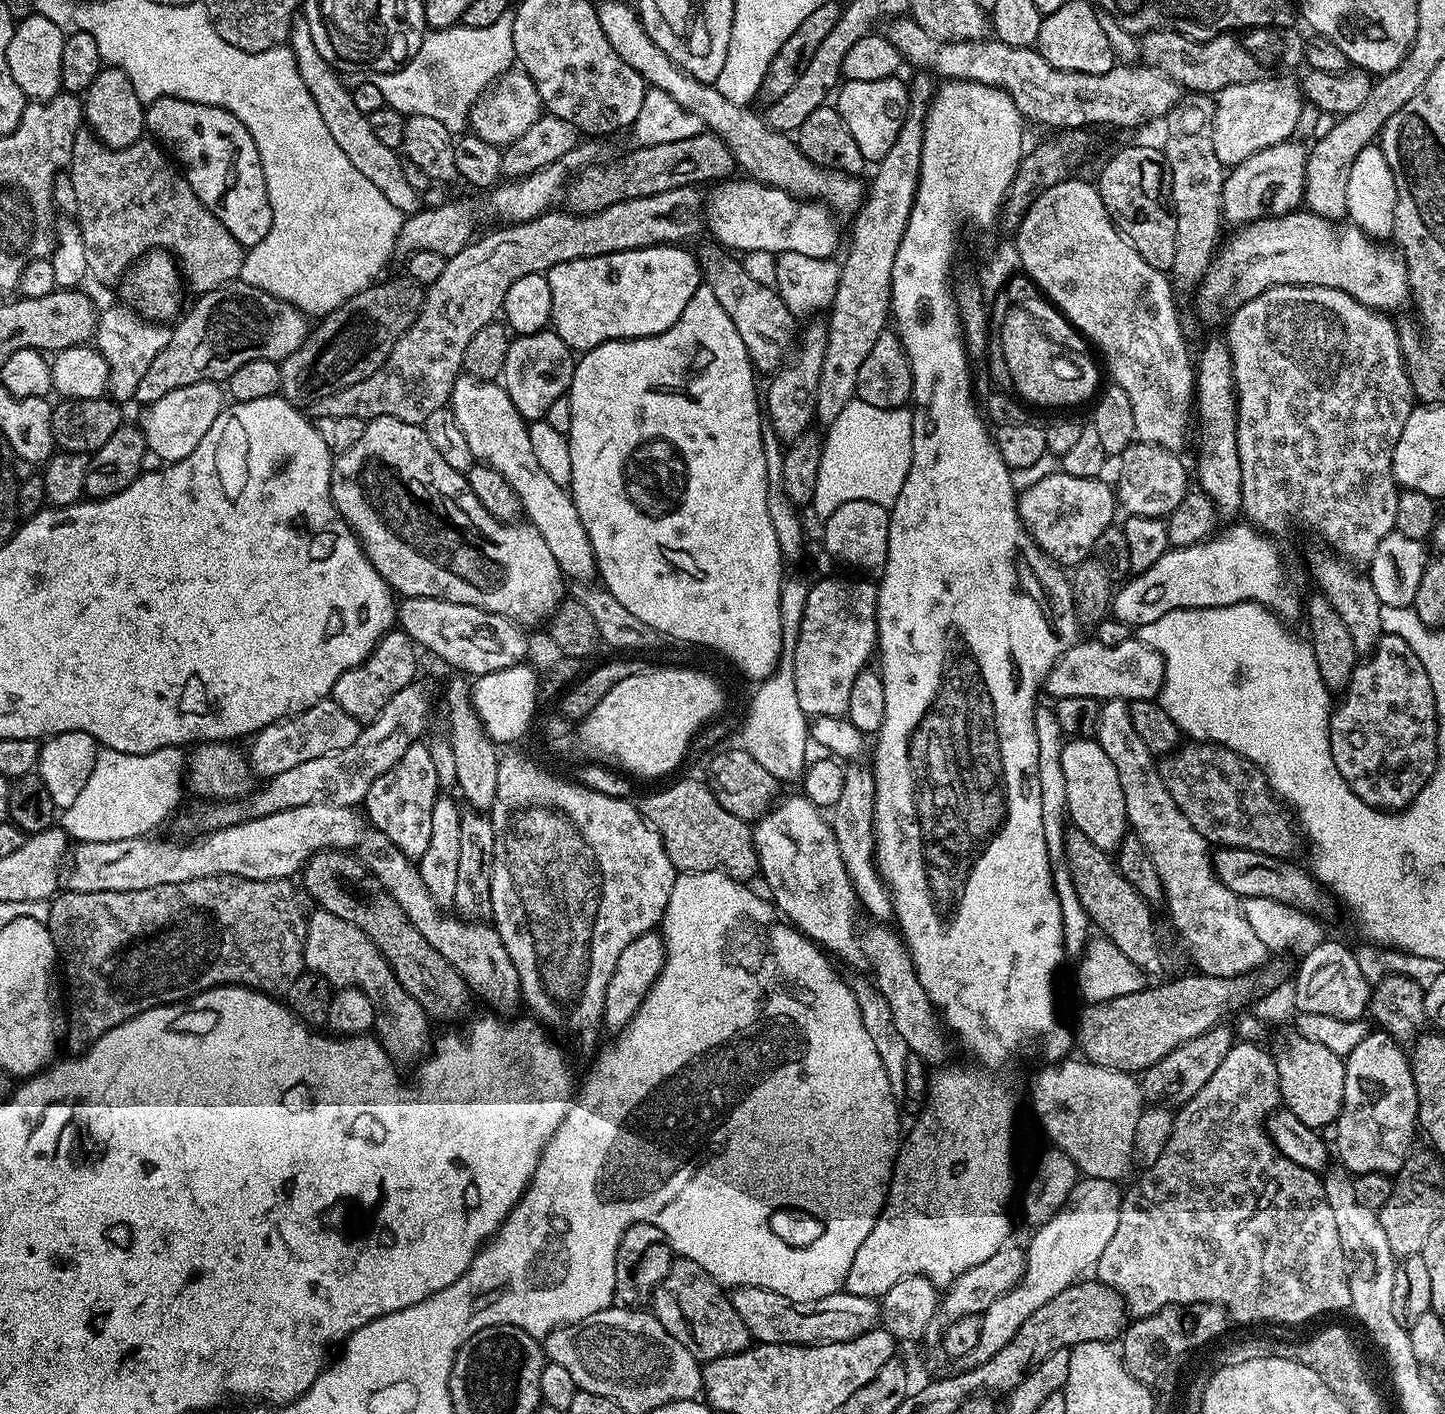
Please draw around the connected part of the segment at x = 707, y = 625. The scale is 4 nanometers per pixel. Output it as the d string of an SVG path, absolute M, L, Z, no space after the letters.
M702 286L694 298L686 302L682 318L678 318L670 330L657 336L638 336L635 340L608 340L583 353L576 360L572 385L568 387L566 397L570 402L570 430L566 434L572 467L570 495L594 550L599 583L630 610L630 614L652 627L661 637L673 636L688 644L717 648L724 652L726 659L732 660L734 667L741 668L752 682L765 680L776 671L780 662L782 630L778 598L780 585L786 579L786 561L779 550L767 509L766 456L763 454L765 425L762 423L762 400L756 397L756 379L758 374L752 367L746 342L742 342L738 330L734 330L730 314L726 314L726 310L722 310L722 302L714 298L714 290Z

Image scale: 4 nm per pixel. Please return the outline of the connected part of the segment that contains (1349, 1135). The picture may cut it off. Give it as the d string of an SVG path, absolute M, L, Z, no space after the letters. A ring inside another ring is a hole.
M1369 1030L1366 1038L1362 1038L1362 1042L1358 1042L1358 1046L1354 1046L1354 1050L1350 1050L1350 1054L1343 1057L1344 1061L1344 1101L1342 1102L1342 1110L1340 1117L1336 1120L1334 1131L1336 1131L1336 1148L1334 1144L1334 1152L1338 1155L1339 1163L1344 1165L1345 1170L1353 1174L1386 1174L1392 1176L1399 1172L1404 1160L1409 1152L1413 1151L1414 1144L1412 1139L1415 1138L1416 1132L1418 1136L1418 1090L1414 1086L1414 1074L1409 1057L1406 1055L1405 1049L1398 1041L1390 1035L1389 1032L1383 1030Z

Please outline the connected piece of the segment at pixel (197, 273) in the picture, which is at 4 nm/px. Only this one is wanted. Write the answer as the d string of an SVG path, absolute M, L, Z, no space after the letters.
M82 126L74 138L70 171L76 199L74 220L81 230L88 276L92 280L94 278L100 284L115 285L135 261L154 248L163 248L176 257L187 287L189 284L196 294L221 288L223 284L231 284L239 277L246 250L196 197L188 185L188 179L159 143L141 138L125 148L107 148L87 127Z

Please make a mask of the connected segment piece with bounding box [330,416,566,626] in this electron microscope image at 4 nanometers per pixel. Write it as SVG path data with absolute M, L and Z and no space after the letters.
M389 416L367 421L362 438L358 438L358 442L354 442L354 446L350 446L350 450L339 453L333 459L330 490L334 506L340 511L340 517L349 524L352 532L359 538L366 558L370 558L374 570L378 570L378 574L382 574L382 578L391 586L393 593L399 594L401 597L421 596L422 598L438 598L446 602L462 602L466 606L478 606L482 610L502 614L507 620L514 620L521 626L540 623L543 625L549 617L556 614L561 601L565 599L566 577L560 571L550 546L546 546L546 538L542 538L542 534L538 534L534 525L527 522L516 524L517 522L505 522L494 518L494 514L490 514L490 510L486 510L486 506L482 506L482 502L478 502L474 490L470 490L467 475L454 470L442 459L442 454L438 454L438 450L434 450L434 442L430 442L430 438L426 438L424 429L419 424L402 422L398 418Z

